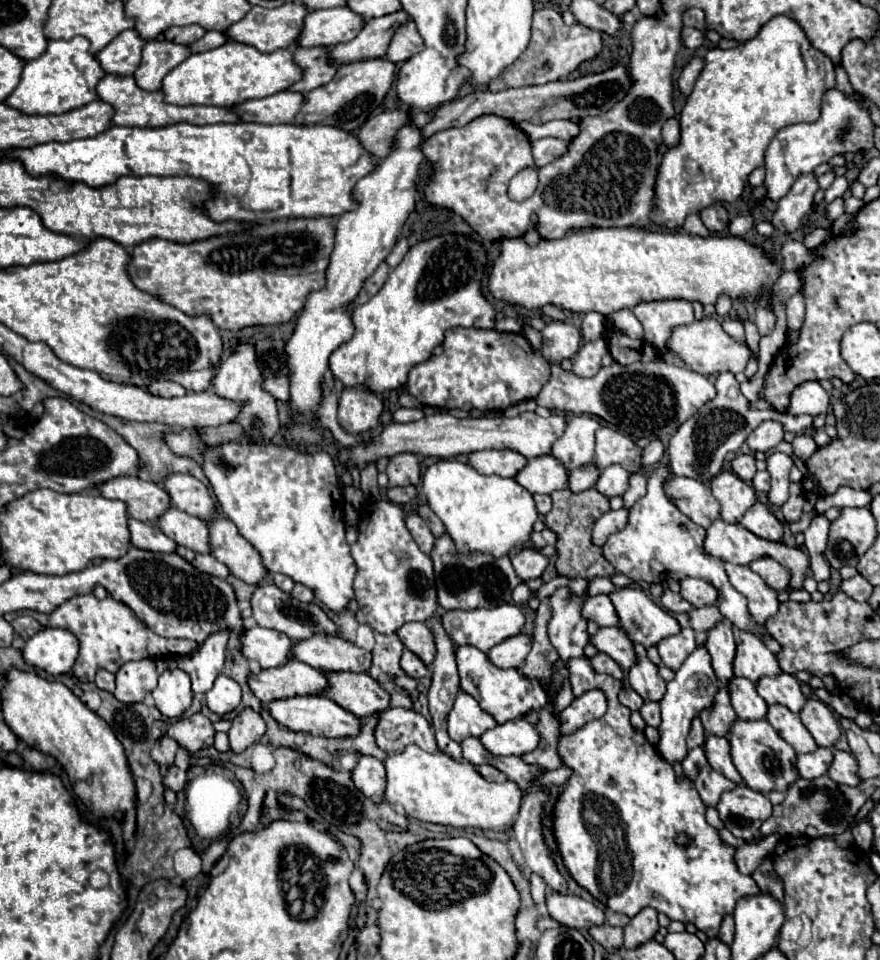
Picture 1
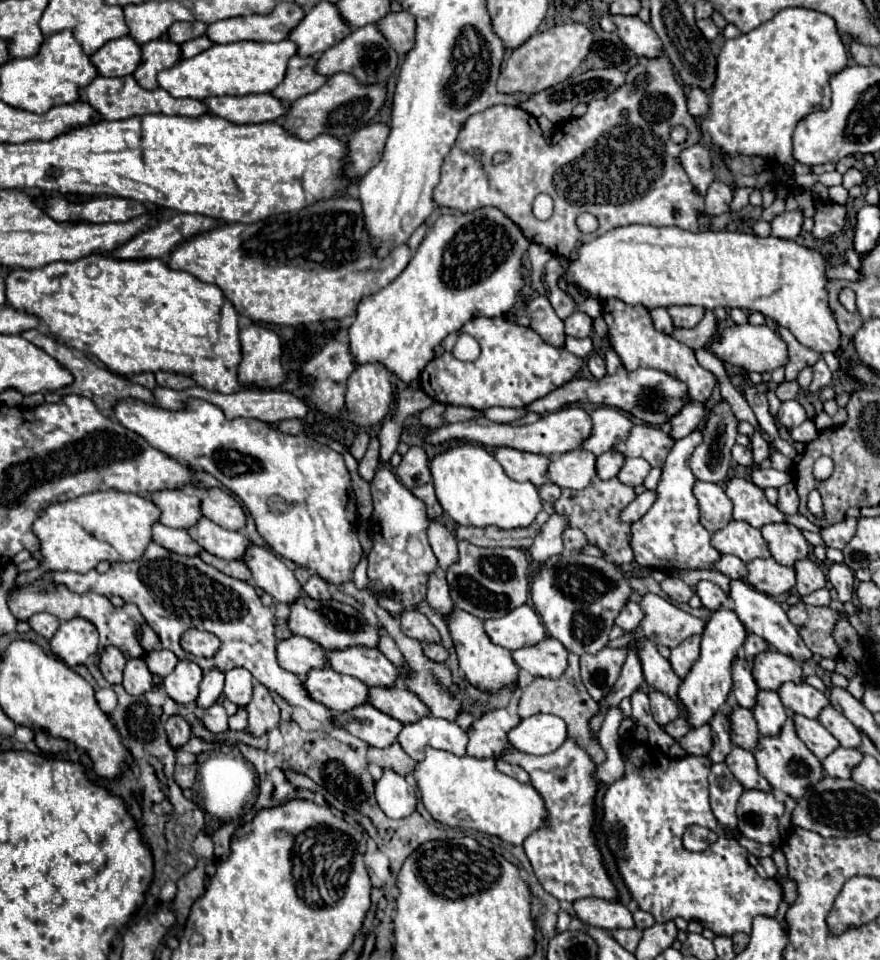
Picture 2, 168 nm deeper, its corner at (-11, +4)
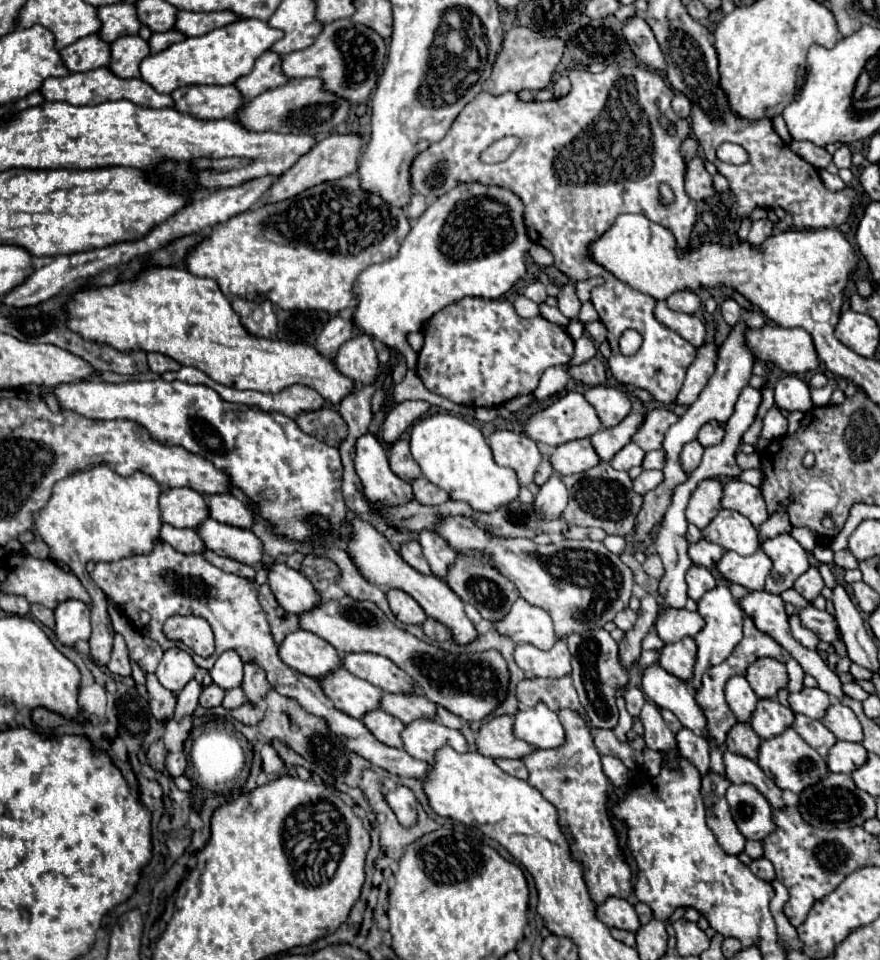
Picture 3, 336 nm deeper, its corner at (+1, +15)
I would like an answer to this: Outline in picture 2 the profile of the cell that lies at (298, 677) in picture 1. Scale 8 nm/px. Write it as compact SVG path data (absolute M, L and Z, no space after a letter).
M333 668L311 670L309 678L303 684L311 698L335 712L349 712L351 708L369 702L367 684L353 676L339 674Z

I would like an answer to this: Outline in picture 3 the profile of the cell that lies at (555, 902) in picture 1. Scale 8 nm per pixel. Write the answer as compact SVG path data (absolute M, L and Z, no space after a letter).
M609 897L605 903L597 905L595 915L607 927L619 927L619 929L627 929L627 931L633 931L633 933L639 929L637 913L635 913L633 905L627 899Z

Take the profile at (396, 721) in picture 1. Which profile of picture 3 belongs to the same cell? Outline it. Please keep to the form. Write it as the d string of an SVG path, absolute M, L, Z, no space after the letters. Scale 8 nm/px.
M415 719L407 723L401 733L401 739L403 739L403 749L411 757L427 763L433 761L435 749L443 745L451 745L457 753L467 751L467 741L461 735L461 731L449 729L441 725L437 719Z

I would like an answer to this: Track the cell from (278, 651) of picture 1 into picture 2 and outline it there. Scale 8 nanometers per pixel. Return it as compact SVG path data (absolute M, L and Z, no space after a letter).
M291 636L277 644L277 660L279 666L299 674L301 678L307 676L313 668L327 668L327 652L309 638Z

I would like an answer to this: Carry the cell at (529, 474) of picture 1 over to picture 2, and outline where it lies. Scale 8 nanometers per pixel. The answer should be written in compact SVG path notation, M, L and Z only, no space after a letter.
M583 448L551 458L549 480L559 488L581 490L595 478L595 456Z

